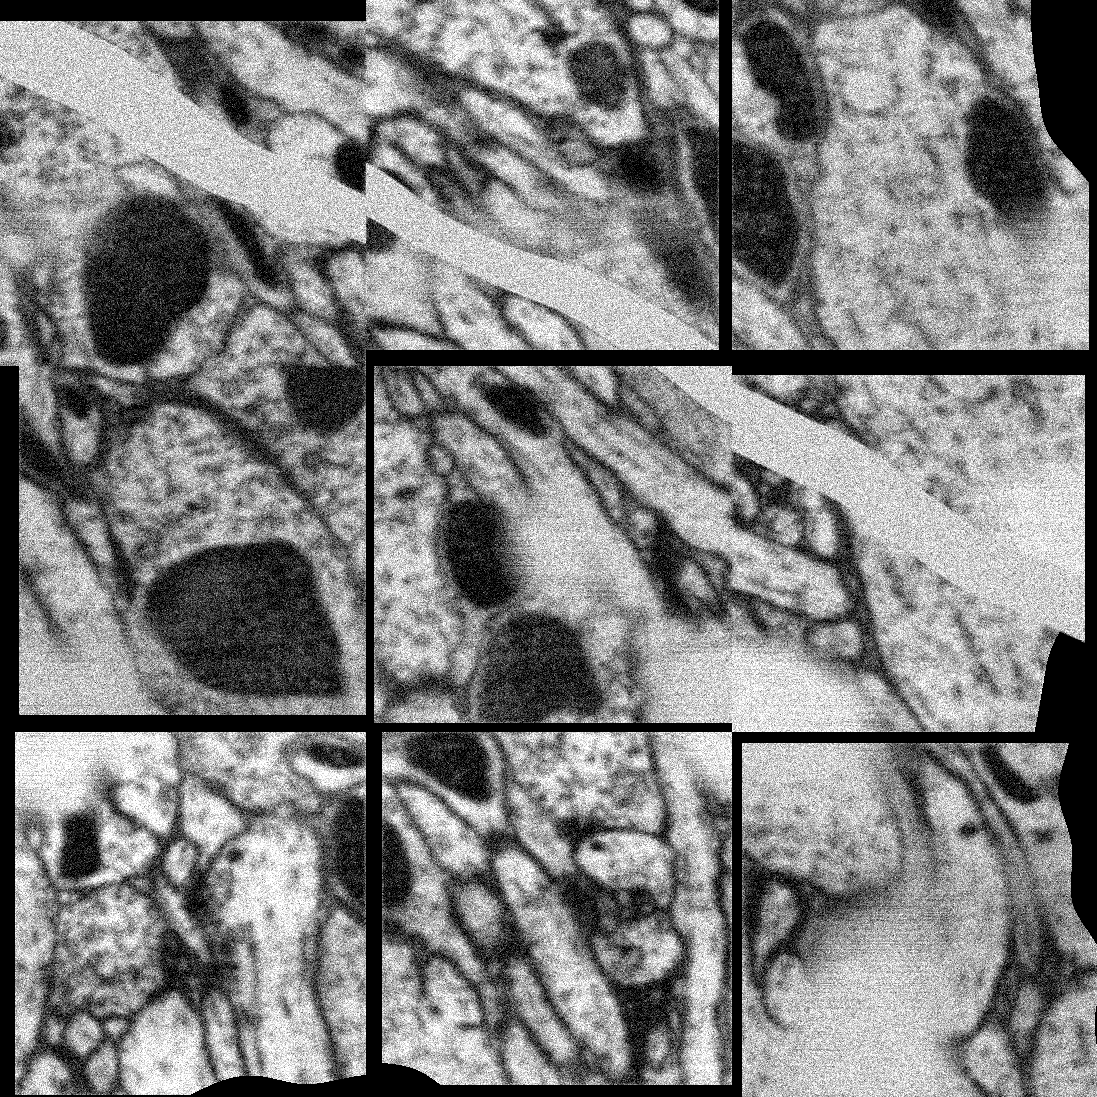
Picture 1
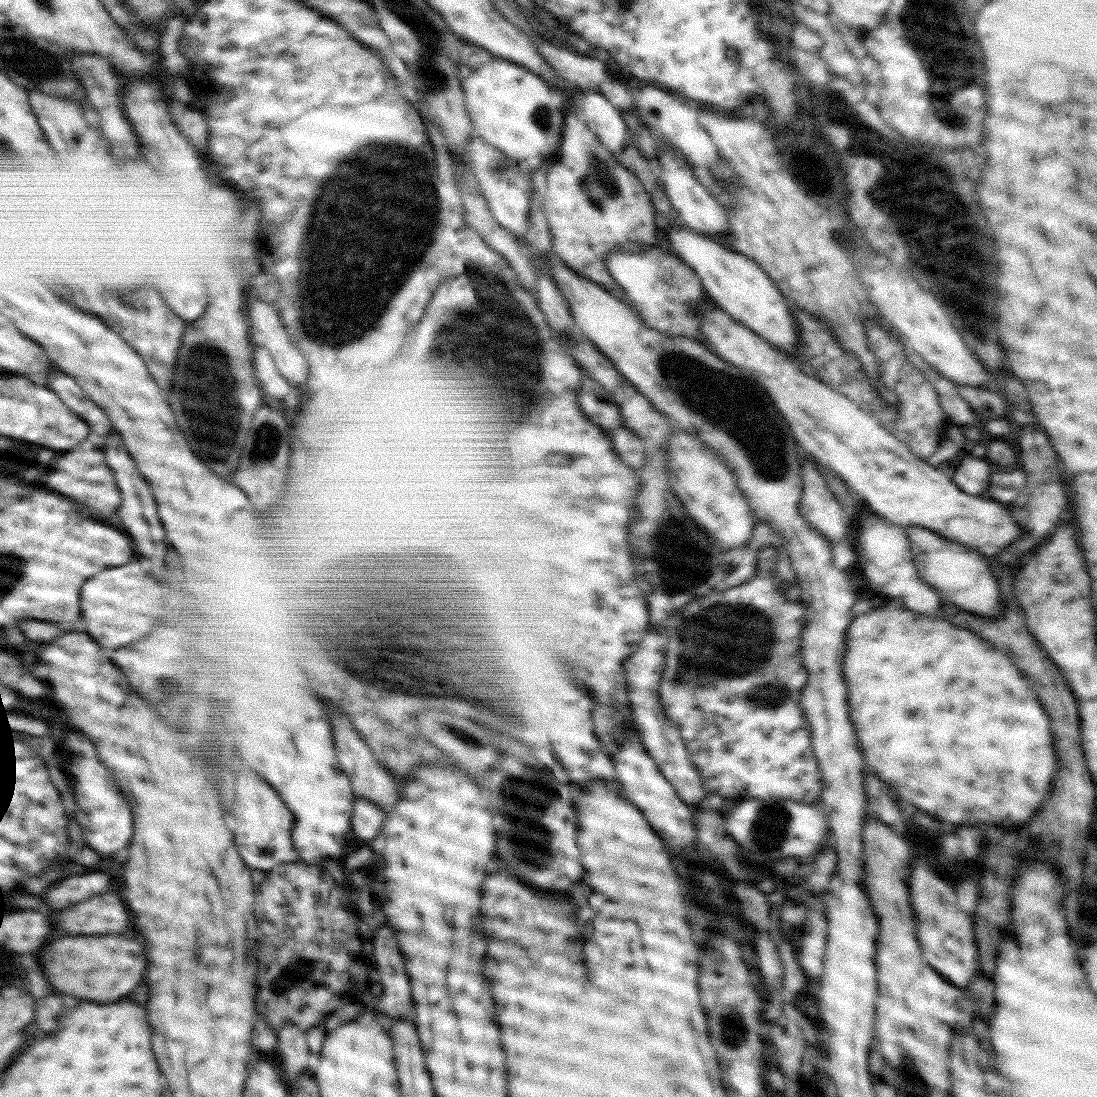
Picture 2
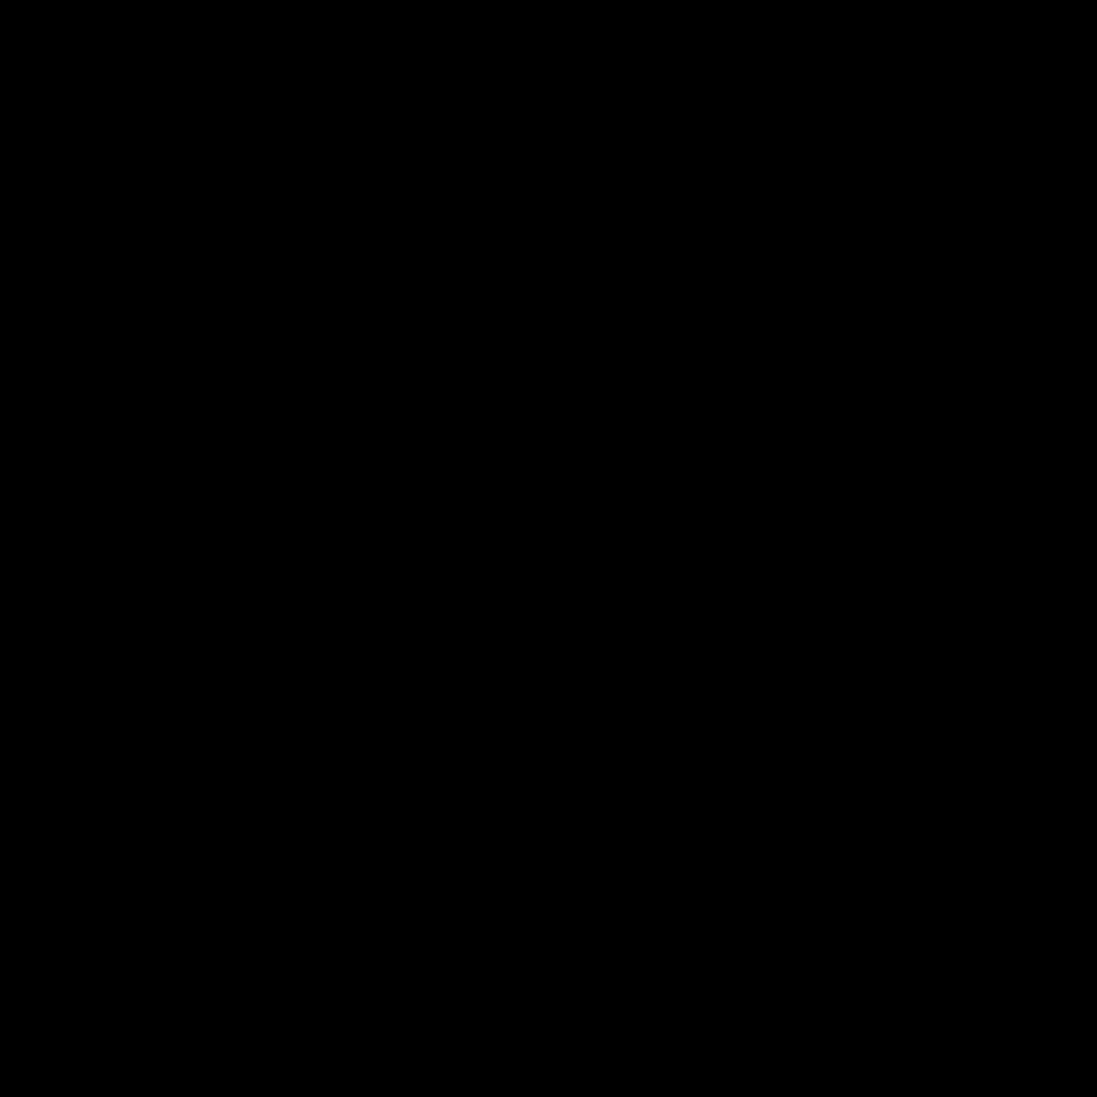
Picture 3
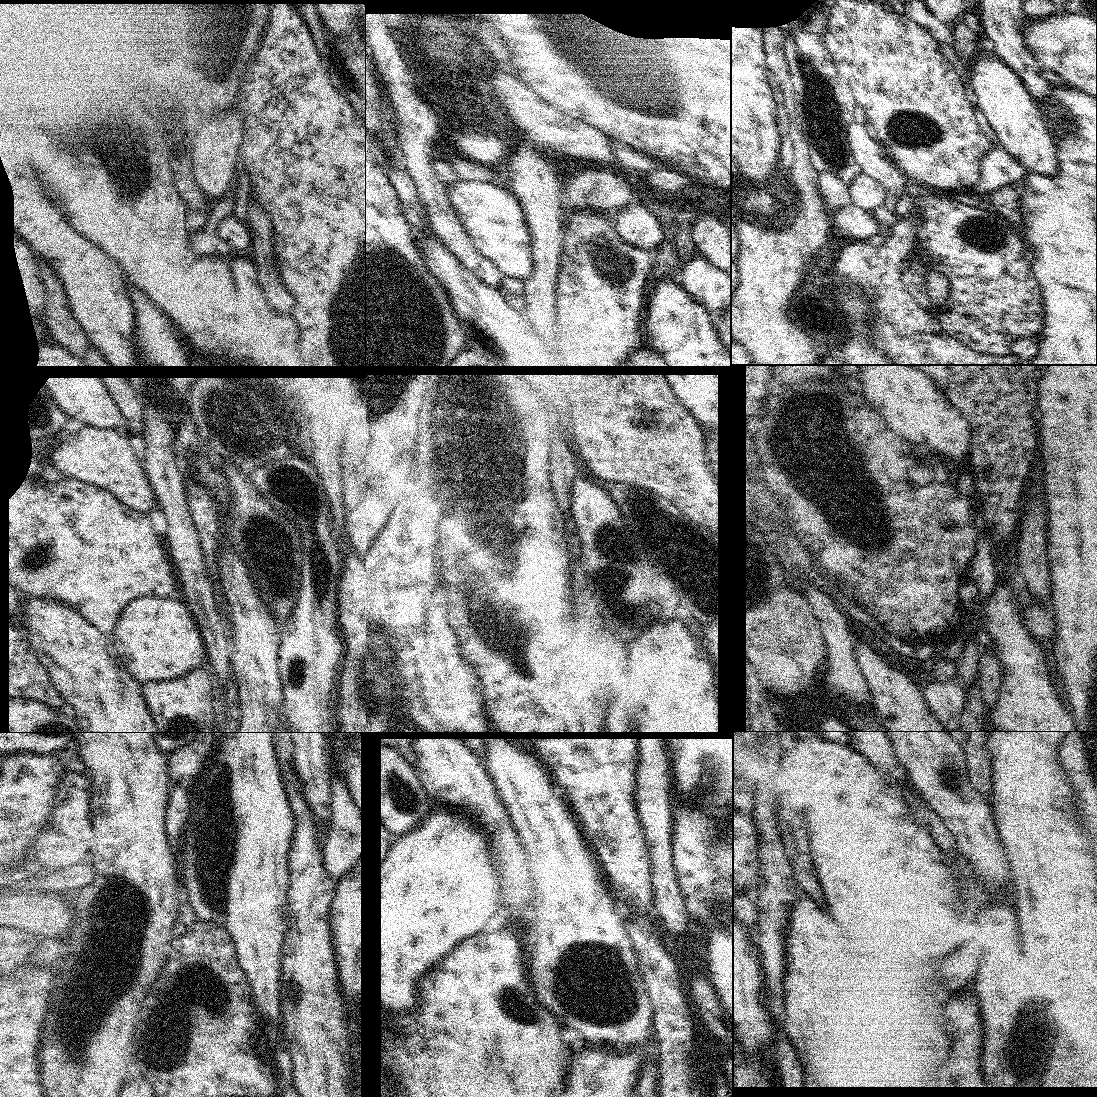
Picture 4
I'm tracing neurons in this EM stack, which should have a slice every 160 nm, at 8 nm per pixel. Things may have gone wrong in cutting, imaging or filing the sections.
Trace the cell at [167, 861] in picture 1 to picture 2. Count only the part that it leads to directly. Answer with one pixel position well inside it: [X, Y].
[367, 819]

